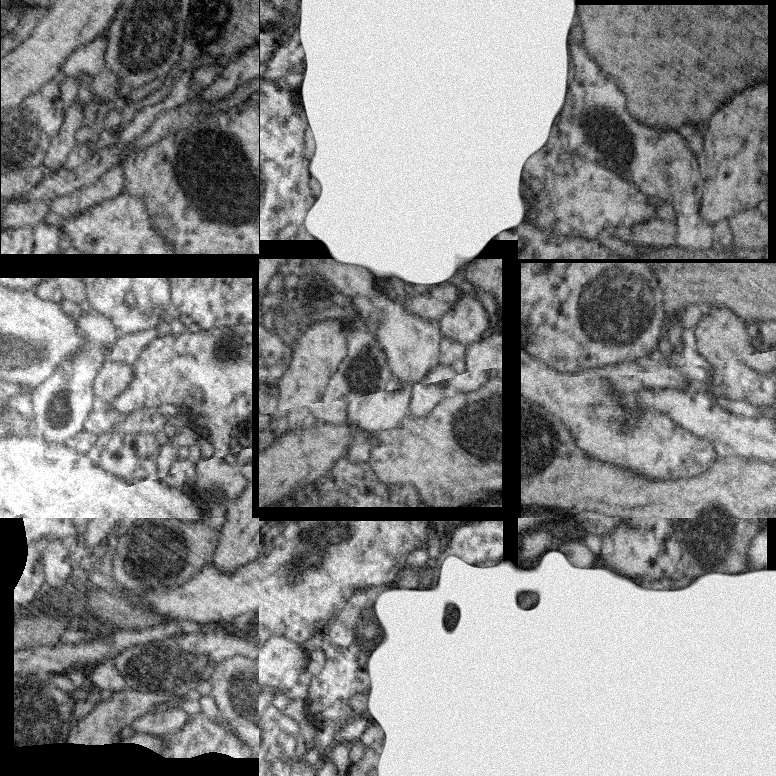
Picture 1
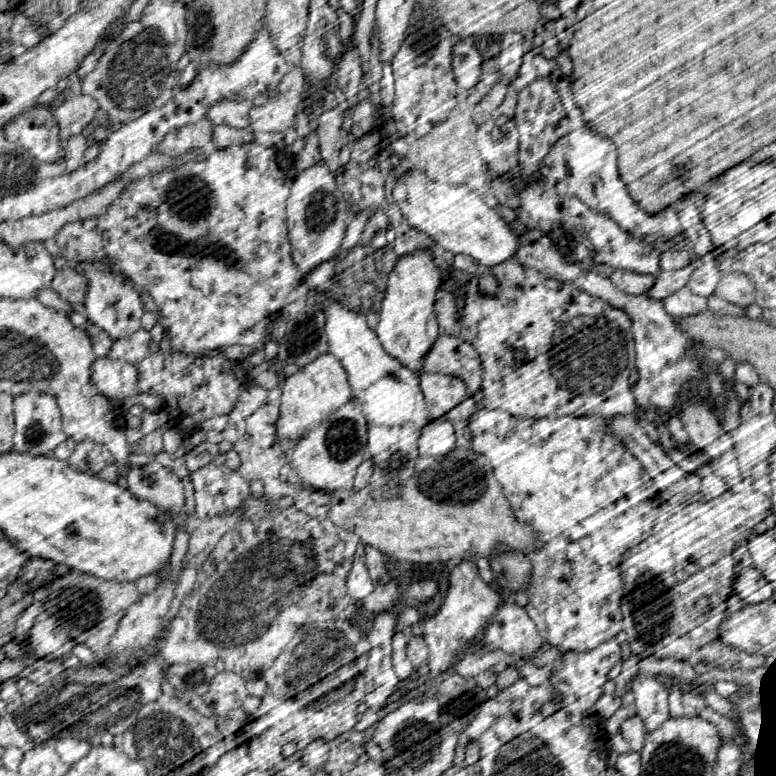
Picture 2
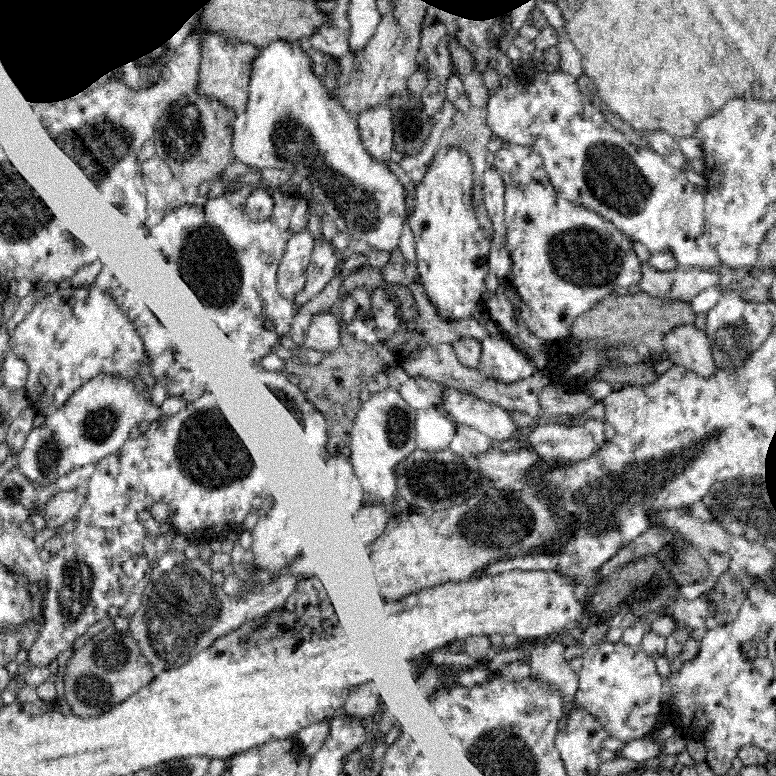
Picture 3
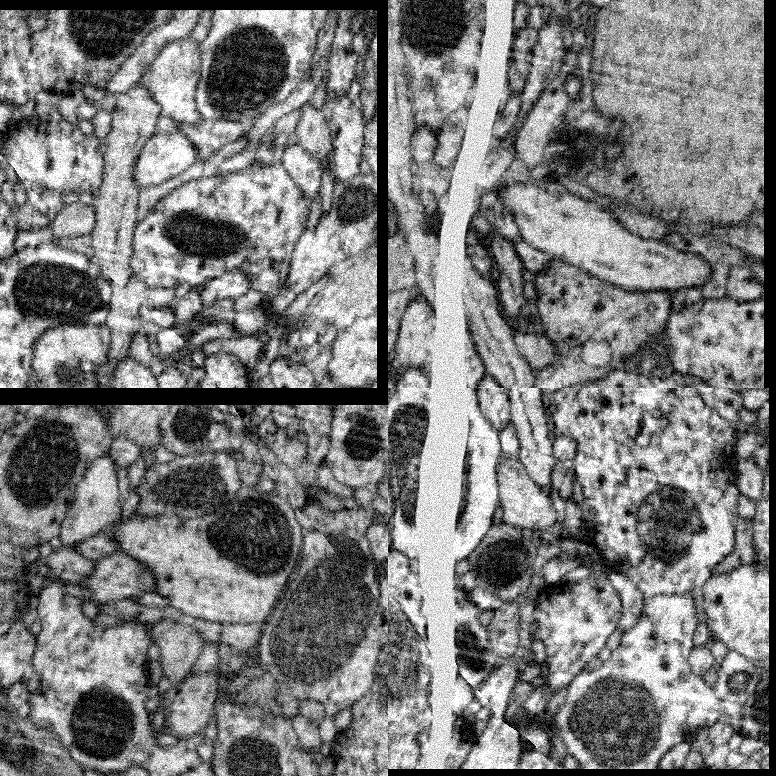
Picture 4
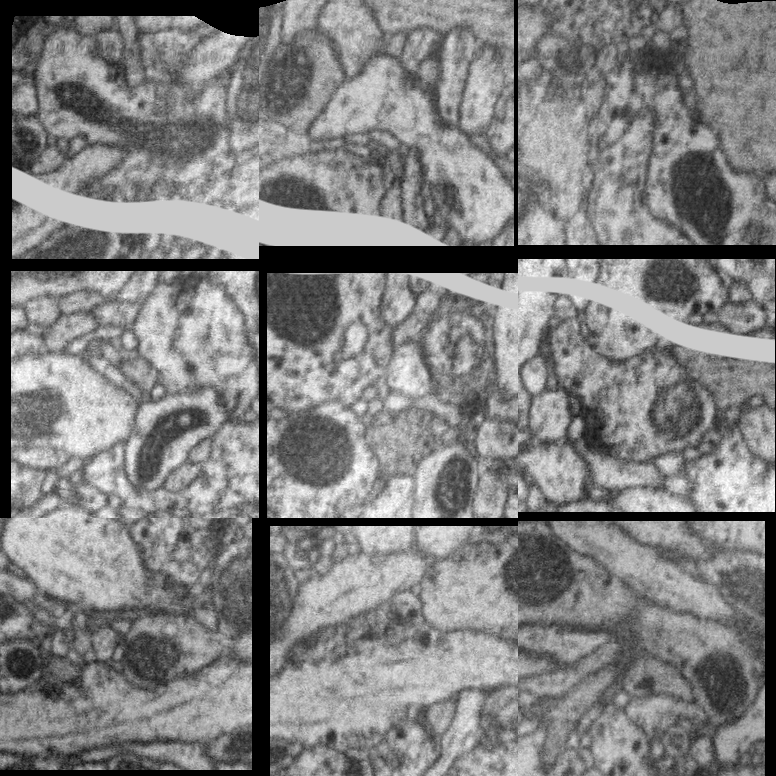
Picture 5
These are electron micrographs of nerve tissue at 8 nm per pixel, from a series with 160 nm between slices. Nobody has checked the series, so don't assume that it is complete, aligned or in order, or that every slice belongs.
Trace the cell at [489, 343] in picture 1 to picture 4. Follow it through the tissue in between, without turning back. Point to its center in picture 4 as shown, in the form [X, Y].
[656, 467]

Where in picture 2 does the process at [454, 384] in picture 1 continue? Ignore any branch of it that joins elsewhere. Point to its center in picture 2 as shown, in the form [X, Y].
[439, 437]

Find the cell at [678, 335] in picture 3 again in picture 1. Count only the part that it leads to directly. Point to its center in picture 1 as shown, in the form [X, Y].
[721, 338]

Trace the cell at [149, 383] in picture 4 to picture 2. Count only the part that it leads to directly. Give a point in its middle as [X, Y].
[15, 346]

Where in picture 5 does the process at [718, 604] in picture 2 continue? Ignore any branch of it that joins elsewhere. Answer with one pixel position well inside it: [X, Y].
[523, 575]

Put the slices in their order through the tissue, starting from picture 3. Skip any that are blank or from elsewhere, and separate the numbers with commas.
3, 5, 1, 2, 4

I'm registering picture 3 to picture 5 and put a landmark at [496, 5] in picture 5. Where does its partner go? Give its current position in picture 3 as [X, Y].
[385, 18]

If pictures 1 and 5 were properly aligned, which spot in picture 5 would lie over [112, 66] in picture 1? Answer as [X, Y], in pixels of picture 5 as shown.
[211, 143]

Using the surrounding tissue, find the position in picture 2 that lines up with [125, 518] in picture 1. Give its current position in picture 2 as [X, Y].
[44, 565]

